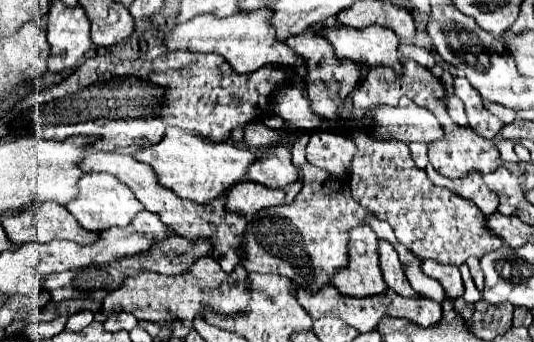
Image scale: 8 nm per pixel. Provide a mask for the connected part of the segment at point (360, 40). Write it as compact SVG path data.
M335 25L335 27L323 27L319 29L319 35L327 39L337 59L353 61L361 67L391 67L395 71L399 69L399 53L397 53L397 35L391 29L371 25L365 29L353 29L347 25Z

